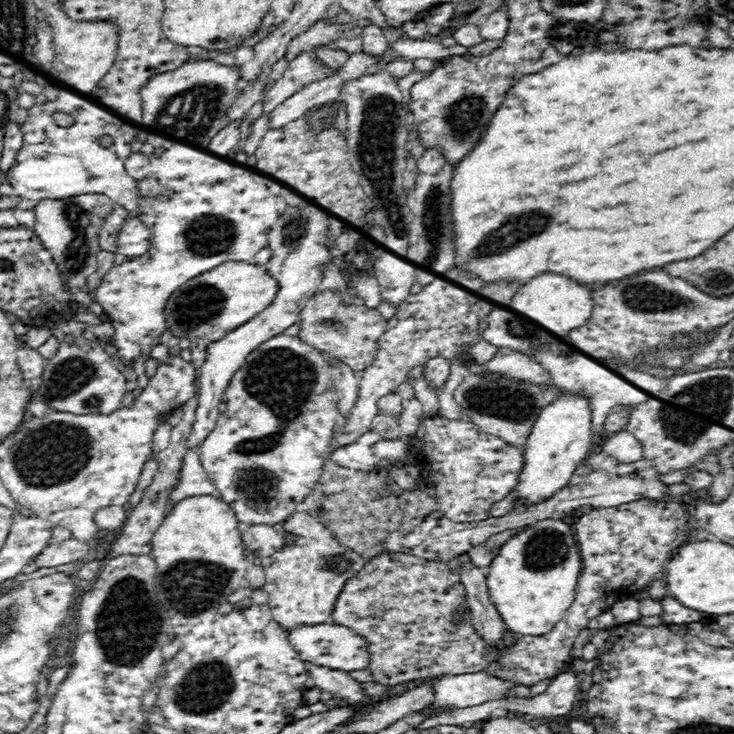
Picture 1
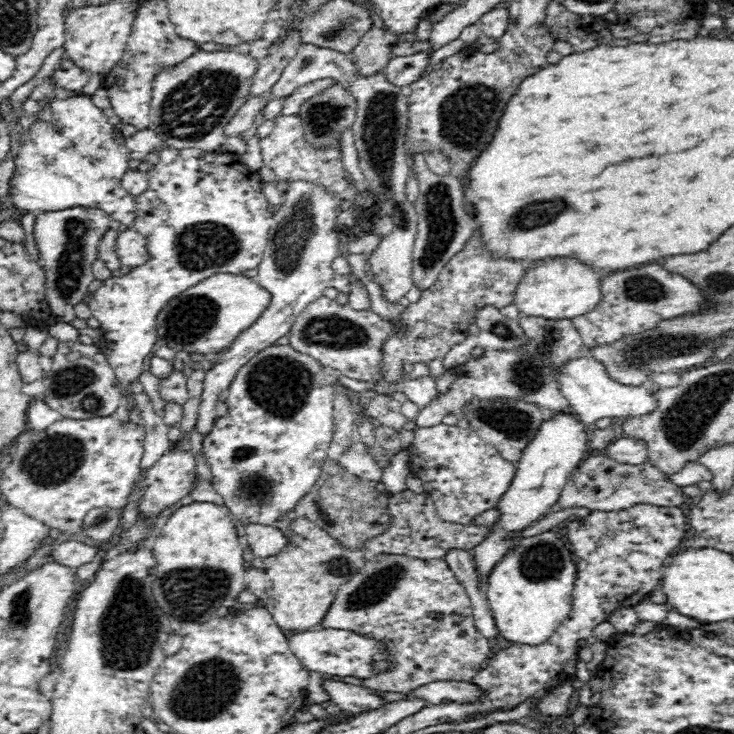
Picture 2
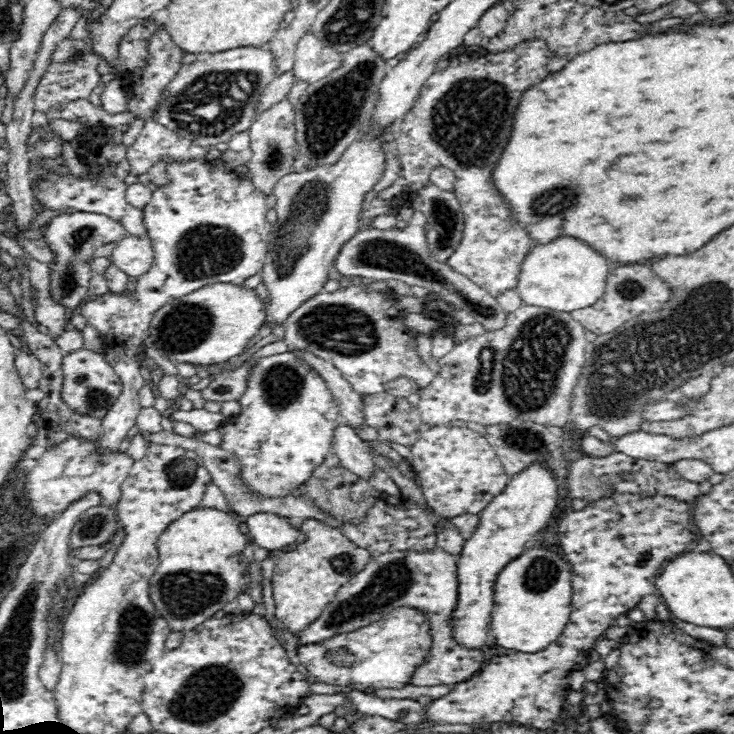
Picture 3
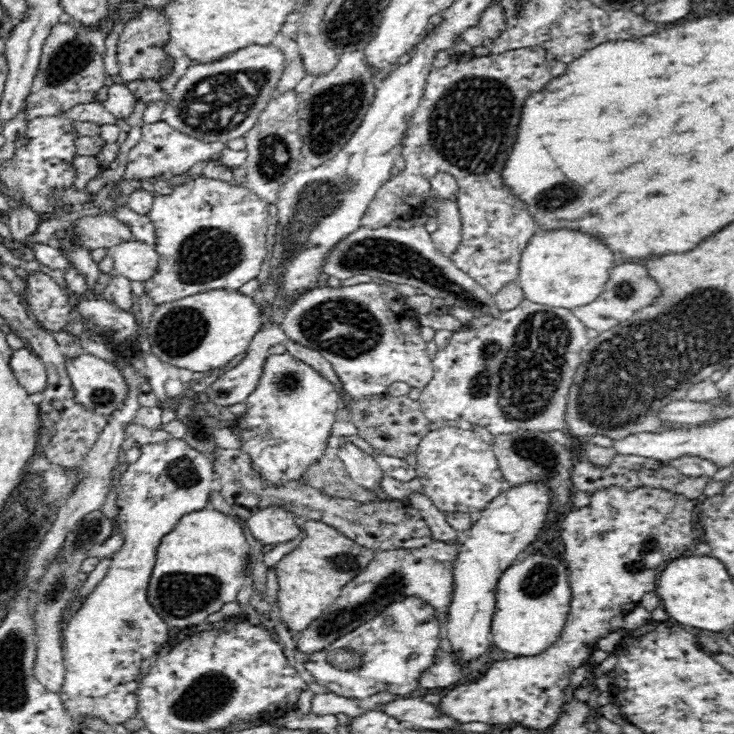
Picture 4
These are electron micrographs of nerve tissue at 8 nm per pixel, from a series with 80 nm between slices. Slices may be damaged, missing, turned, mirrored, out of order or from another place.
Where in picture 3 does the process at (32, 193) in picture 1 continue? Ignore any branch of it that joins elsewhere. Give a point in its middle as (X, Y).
(102, 190)

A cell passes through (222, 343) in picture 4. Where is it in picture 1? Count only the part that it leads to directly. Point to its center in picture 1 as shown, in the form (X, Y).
(212, 305)

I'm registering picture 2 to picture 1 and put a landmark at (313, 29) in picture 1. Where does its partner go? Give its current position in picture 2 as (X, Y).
(316, 23)

